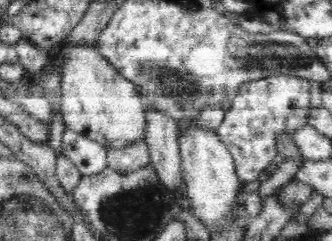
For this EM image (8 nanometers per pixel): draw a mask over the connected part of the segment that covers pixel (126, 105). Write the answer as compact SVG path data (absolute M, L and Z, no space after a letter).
M78 42L66 52L62 62L61 85L60 108L66 128L95 140L106 150L118 149L136 141L145 140L147 108L146 102L138 92L138 86L124 78L114 65L109 63L109 60L103 58L96 46L82 45Z

